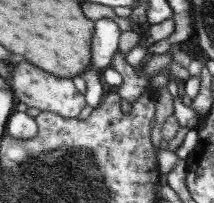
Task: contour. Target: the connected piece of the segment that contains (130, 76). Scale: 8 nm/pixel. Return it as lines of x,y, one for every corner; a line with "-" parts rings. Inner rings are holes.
119,51
114,54
110,62
111,68
121,75
122,82
112,90
119,95
120,99
131,103
142,94
143,90
149,88
150,82
143,76
137,76
137,73
126,63

